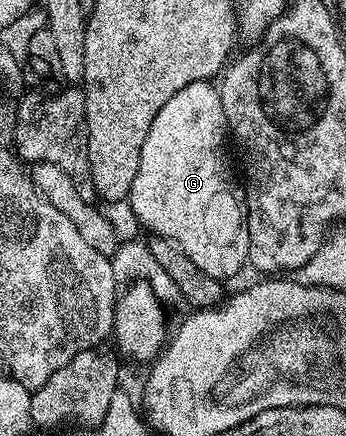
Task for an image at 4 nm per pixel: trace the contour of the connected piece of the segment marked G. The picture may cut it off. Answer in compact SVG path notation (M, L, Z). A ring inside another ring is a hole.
M211 81L186 84L186 88L182 88L182 92L174 92L174 96L166 100L166 105L160 109L158 116L154 116L154 124L150 124L150 136L146 136L146 144L142 144L142 160L138 160L138 176L134 176L134 188L130 195L132 210L136 213L137 220L146 229L152 230L148 232L158 238L174 240L174 244L178 244L178 248L182 248L182 252L186 252L186 256L190 256L190 260L198 264L202 272L206 272L206 276L214 276L221 280L234 277L248 262L248 208L242 197L241 183L238 178L236 183L236 178L232 175L232 166L228 163L228 150L224 147L224 141L227 143L229 138L228 121L226 112L222 112L219 89Z

